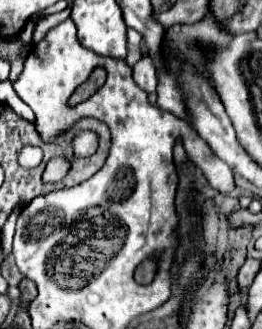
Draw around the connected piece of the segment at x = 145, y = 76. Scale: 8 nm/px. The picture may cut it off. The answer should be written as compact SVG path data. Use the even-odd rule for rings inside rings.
M150 55L142 57L136 65L134 65L134 81L144 87L148 93L154 93L156 91L156 83L158 83L158 77L156 77L156 69L154 69L154 63L150 59Z

